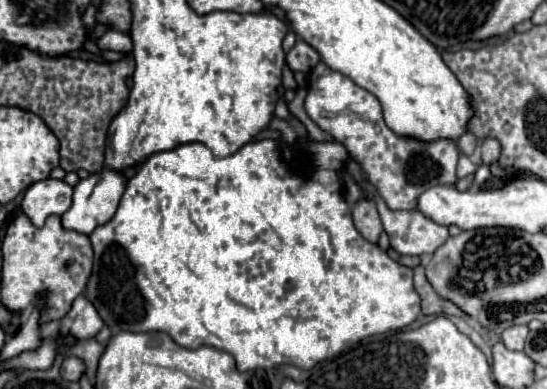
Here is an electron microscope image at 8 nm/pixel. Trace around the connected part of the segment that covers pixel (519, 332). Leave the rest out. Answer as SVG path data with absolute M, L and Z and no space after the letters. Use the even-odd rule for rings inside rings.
M514 325L514 327L506 329L506 331L500 335L500 341L502 341L504 347L508 347L510 351L520 351L520 349L524 347L526 335L528 335L528 327L526 327L526 325Z

